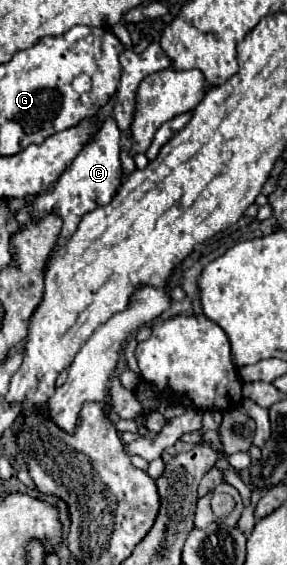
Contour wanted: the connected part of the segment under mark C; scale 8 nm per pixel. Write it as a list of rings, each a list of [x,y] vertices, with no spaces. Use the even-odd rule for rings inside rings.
[[[107,117],[105,123],[101,125],[101,129],[97,131],[95,139],[83,147],[83,151],[75,157],[73,165],[61,175],[61,179],[57,181],[57,187],[53,189],[53,193],[45,193],[45,195],[37,195],[33,207],[25,207],[23,211],[17,213],[17,221],[21,225],[29,223],[35,217],[41,217],[49,211],[55,211],[63,217],[63,229],[61,229],[61,239],[55,247],[61,249],[65,245],[65,241],[75,233],[81,217],[97,207],[107,205],[113,195],[117,193],[117,187],[121,185],[121,163],[119,163],[119,139],[121,139],[121,131],[115,123],[113,117]]]

